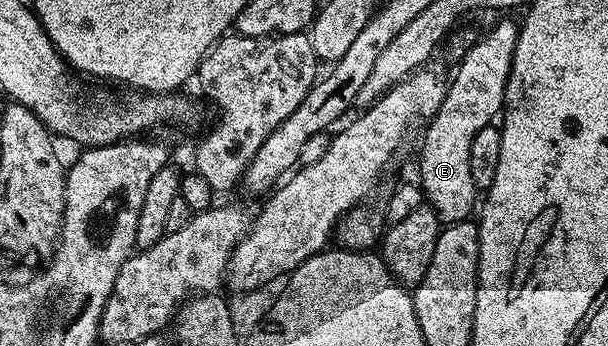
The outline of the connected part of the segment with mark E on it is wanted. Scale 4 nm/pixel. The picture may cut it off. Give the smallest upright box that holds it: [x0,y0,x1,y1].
[418,20,519,222]

